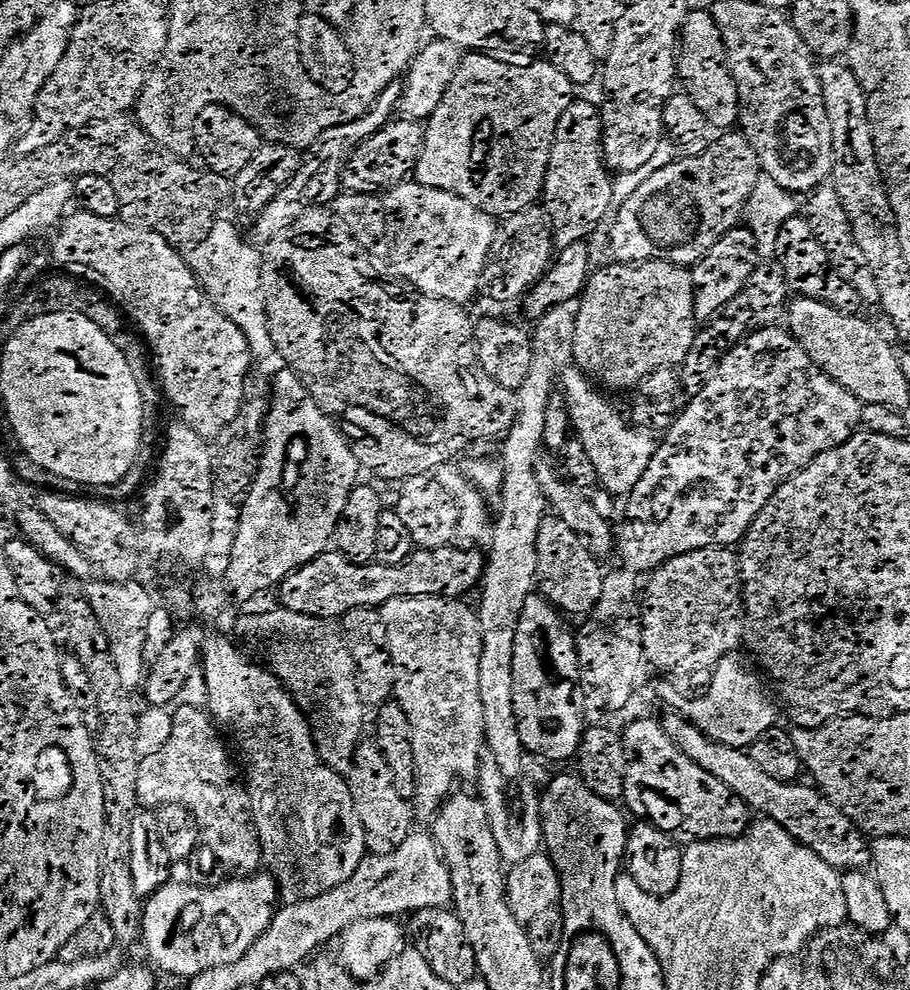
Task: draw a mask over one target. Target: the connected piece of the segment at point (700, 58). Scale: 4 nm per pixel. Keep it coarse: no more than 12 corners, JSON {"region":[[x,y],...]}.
{"region":[[711,11],[678,33],[678,80],[705,125],[731,129],[740,95]]}

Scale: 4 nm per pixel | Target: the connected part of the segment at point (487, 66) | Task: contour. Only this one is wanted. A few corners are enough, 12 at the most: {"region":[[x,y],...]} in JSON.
{"region":[[468,54],[415,183],[490,217],[541,199],[568,109],[547,62]]}

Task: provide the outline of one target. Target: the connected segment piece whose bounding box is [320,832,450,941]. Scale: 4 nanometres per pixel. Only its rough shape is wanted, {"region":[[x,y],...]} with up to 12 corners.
{"region":[[425,833],[369,855],[324,899],[331,941],[360,919],[449,907]]}

